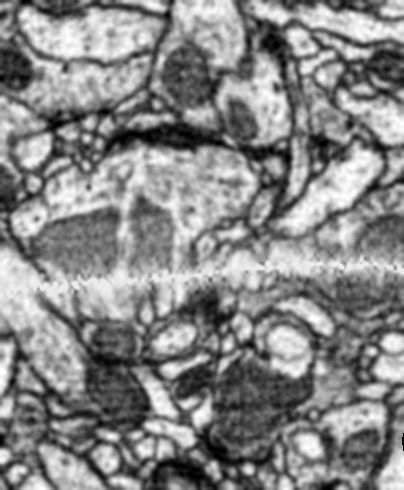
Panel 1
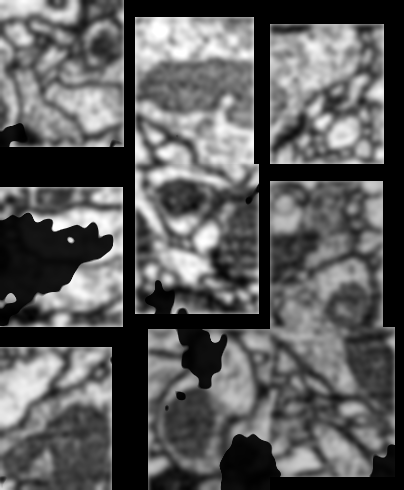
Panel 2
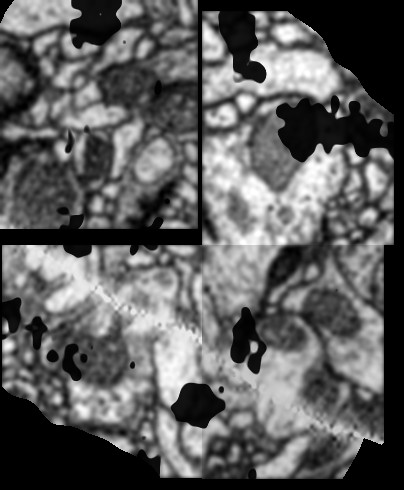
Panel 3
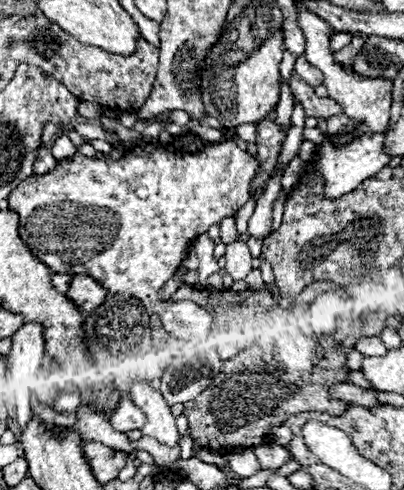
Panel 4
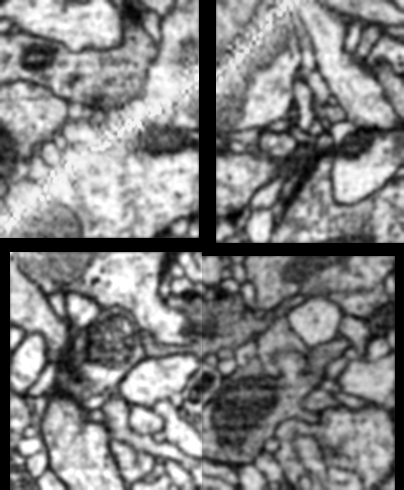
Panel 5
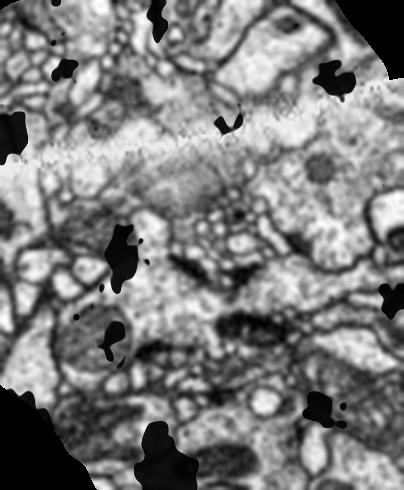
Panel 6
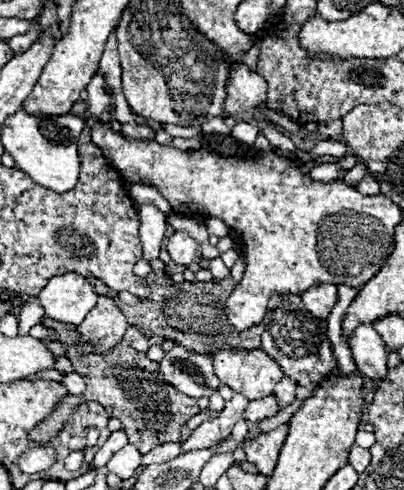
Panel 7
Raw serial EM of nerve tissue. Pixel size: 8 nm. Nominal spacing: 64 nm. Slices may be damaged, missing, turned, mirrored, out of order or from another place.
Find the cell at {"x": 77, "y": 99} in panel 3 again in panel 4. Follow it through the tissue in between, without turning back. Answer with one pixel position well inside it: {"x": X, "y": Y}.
{"x": 125, "y": 419}

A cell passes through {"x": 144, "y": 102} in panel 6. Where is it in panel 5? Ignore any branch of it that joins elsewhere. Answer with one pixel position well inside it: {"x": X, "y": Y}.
{"x": 230, "y": 431}

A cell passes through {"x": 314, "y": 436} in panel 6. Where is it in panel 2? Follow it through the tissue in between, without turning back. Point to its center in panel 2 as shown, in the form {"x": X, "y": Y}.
{"x": 168, "y": 334}

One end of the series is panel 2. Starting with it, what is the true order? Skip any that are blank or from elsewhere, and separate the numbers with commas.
2, 1, 3, 4, 5, 7, 6

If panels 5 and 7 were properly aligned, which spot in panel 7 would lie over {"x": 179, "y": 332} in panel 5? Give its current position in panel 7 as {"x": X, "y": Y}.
{"x": 224, "y": 322}

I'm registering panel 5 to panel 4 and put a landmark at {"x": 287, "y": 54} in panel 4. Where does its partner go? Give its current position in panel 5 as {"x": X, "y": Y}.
{"x": 298, "y": 65}

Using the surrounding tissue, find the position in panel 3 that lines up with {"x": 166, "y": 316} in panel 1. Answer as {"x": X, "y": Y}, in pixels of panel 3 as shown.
{"x": 178, "y": 164}

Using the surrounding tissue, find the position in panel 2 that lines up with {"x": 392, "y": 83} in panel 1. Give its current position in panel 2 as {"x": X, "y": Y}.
{"x": 101, "y": 61}

